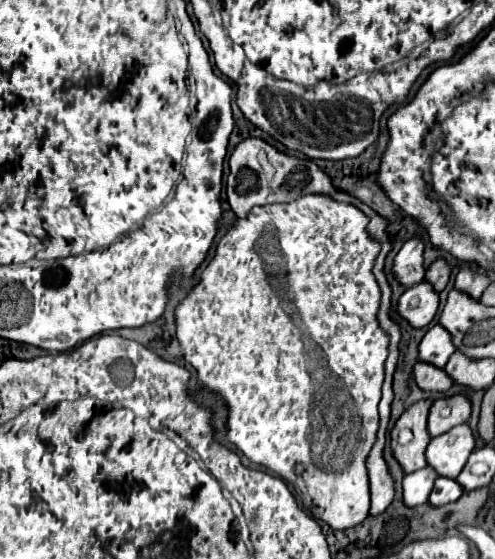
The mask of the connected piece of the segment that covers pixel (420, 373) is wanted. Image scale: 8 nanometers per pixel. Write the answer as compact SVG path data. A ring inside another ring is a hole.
M426 362L416 364L414 380L422 390L428 390L428 392L446 392L452 386L452 378L444 374L444 368L428 366Z

